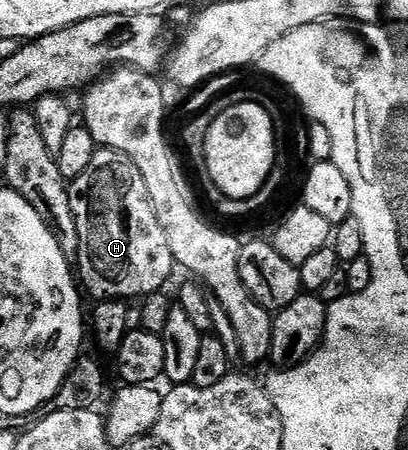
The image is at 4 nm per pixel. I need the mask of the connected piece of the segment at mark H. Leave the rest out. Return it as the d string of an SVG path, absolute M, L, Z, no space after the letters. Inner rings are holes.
M96 150L93 161L89 161L89 169L85 169L81 177L70 180L67 192L79 238L77 279L85 291L87 286L88 293L96 295L94 298L99 301L135 301L135 298L138 300L168 286L167 278L170 277L171 270L176 270L177 264L169 249L165 229L161 229L161 221L157 221L153 213L153 201L149 201L145 177L141 177L141 169L137 169L137 165L129 156L122 155L119 151Z

